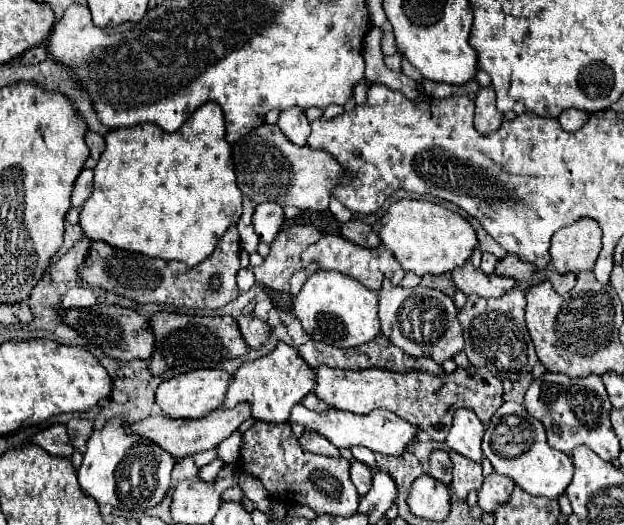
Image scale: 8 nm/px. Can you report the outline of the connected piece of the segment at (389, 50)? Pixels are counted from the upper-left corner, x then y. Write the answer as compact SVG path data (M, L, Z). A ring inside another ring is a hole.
M385 24L383 28L383 38L381 38L381 52L383 52L383 56L393 56L395 54L395 40L393 40L393 30L391 30L391 26L389 24Z

